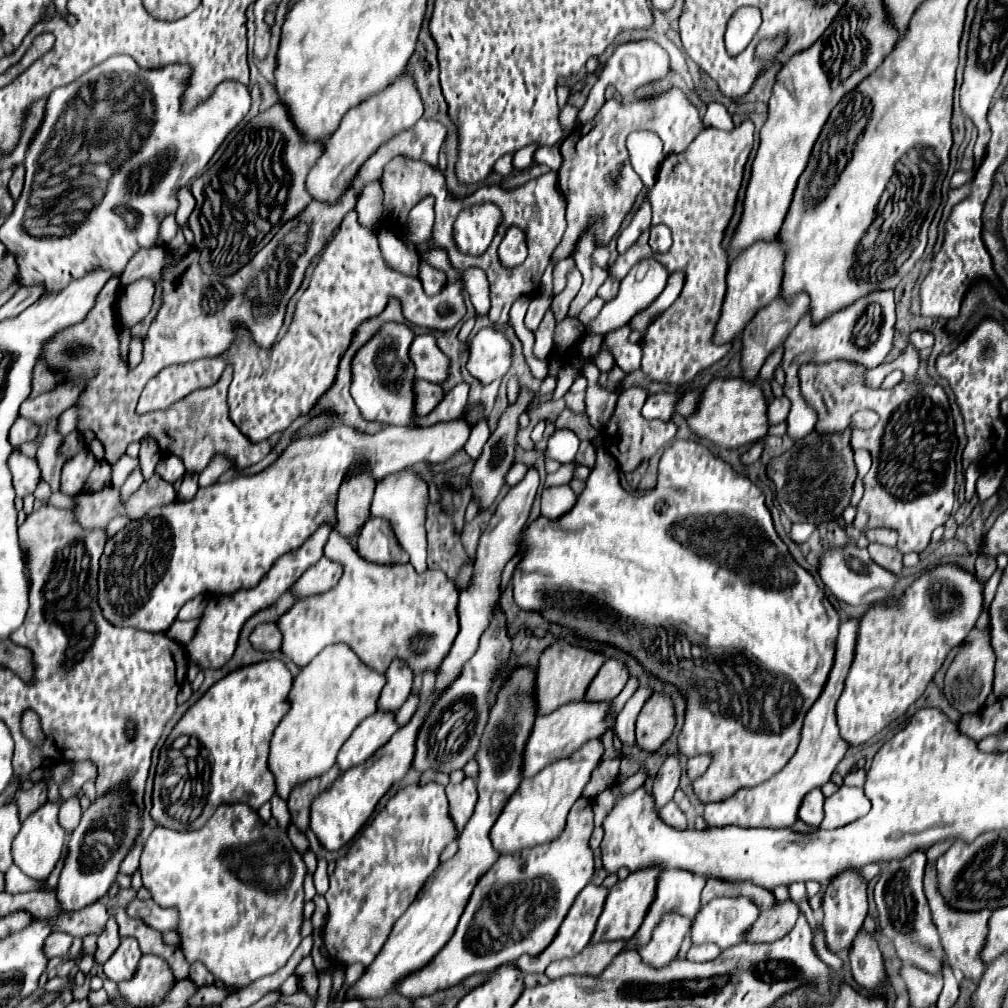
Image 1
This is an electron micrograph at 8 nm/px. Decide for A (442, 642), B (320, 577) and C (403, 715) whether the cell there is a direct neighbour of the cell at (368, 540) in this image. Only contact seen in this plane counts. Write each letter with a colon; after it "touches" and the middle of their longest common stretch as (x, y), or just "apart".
A: touches (376, 562)
B: apart
C: apart

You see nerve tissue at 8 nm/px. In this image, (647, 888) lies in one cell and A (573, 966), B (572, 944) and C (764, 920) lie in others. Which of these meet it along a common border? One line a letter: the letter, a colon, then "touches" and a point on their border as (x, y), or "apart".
A: touches (608, 940)
B: touches (600, 915)
C: apart

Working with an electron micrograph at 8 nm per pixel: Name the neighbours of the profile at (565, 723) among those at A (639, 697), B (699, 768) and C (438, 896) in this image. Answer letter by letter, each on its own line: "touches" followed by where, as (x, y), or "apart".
A: touches (615, 731)
B: apart
C: touches (526, 744)

